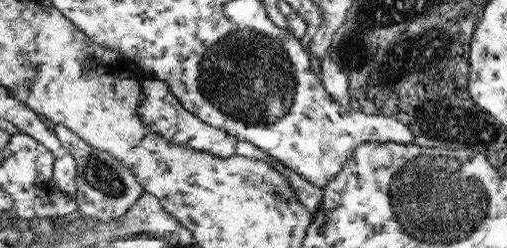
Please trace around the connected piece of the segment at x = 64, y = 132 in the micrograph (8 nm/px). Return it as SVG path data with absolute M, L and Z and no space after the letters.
M57 124L55 132L73 152L78 162L79 189L74 195L75 204L80 208L78 215L110 221L128 214L128 211L147 191L136 174L112 153L93 147L90 142L85 141L77 132L74 132L74 129Z

